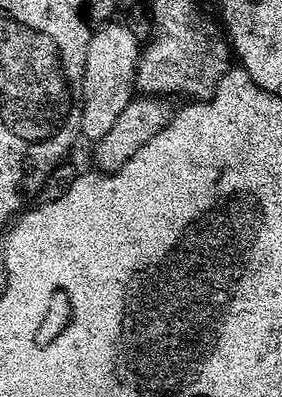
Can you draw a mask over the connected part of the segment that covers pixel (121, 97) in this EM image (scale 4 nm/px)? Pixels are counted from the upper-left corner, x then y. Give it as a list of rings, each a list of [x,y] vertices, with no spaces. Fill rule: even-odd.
[[[110,20],[102,23],[92,33],[86,50],[85,74],[82,75],[82,130],[88,141],[94,142],[105,136],[117,122],[118,115],[133,99],[134,76],[139,63],[141,42],[127,26]]]

